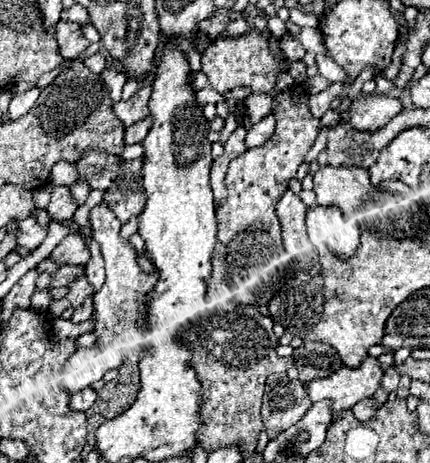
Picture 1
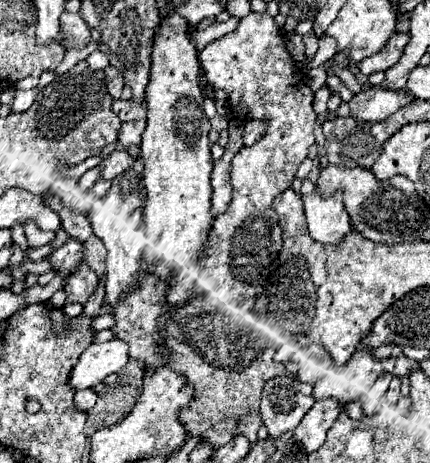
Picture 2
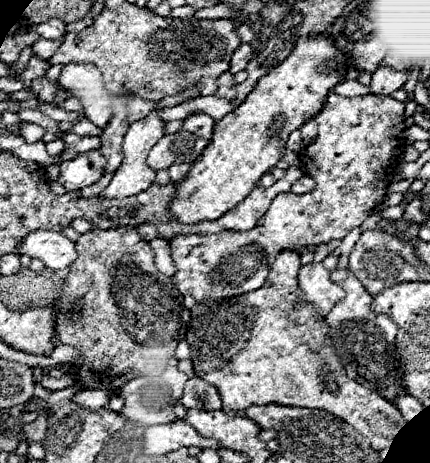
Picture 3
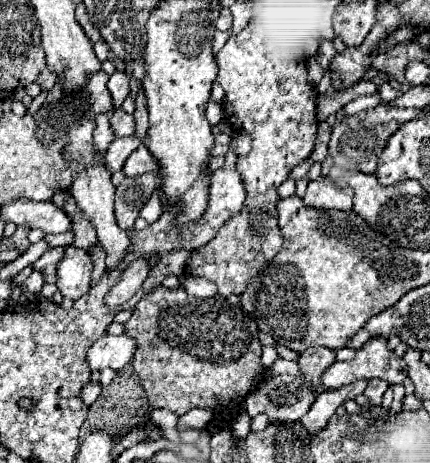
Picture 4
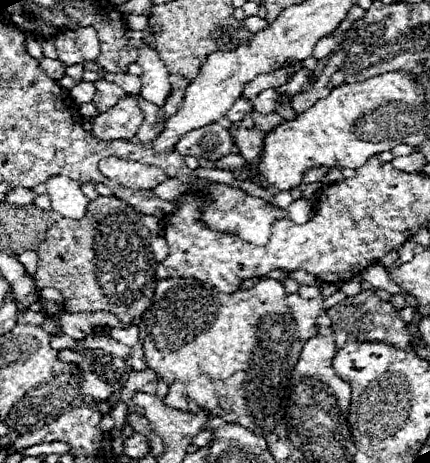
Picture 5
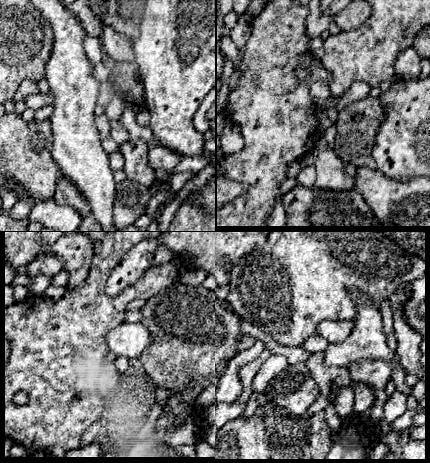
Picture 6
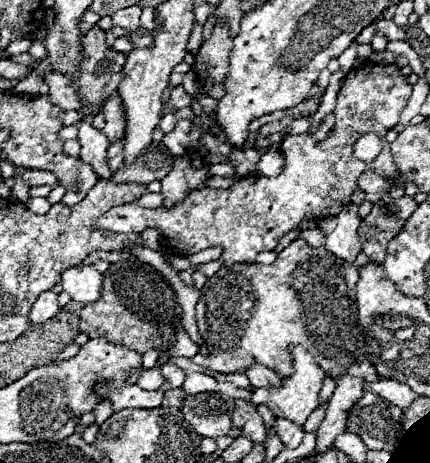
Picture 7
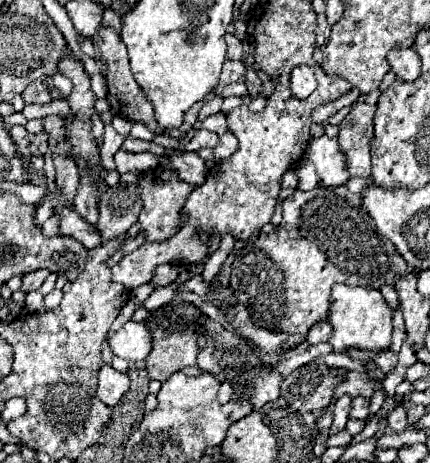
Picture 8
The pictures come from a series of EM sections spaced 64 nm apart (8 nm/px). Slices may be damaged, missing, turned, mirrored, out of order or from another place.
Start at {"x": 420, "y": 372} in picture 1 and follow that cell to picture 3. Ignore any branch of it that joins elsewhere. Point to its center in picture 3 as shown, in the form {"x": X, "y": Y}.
{"x": 242, "y": 435}

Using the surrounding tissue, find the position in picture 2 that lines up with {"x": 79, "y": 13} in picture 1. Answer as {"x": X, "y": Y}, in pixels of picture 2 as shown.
{"x": 80, "y": 9}

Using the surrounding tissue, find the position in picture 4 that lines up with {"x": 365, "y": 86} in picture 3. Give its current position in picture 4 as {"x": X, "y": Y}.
{"x": 229, "y": 23}

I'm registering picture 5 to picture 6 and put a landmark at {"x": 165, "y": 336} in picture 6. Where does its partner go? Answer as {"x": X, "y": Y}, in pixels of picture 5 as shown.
{"x": 92, "y": 232}

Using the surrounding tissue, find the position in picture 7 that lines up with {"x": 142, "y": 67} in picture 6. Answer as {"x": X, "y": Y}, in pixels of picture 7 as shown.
{"x": 237, "y": 54}

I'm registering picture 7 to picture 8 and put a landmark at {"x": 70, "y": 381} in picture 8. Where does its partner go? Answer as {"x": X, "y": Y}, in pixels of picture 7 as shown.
{"x": 14, "y": 285}

